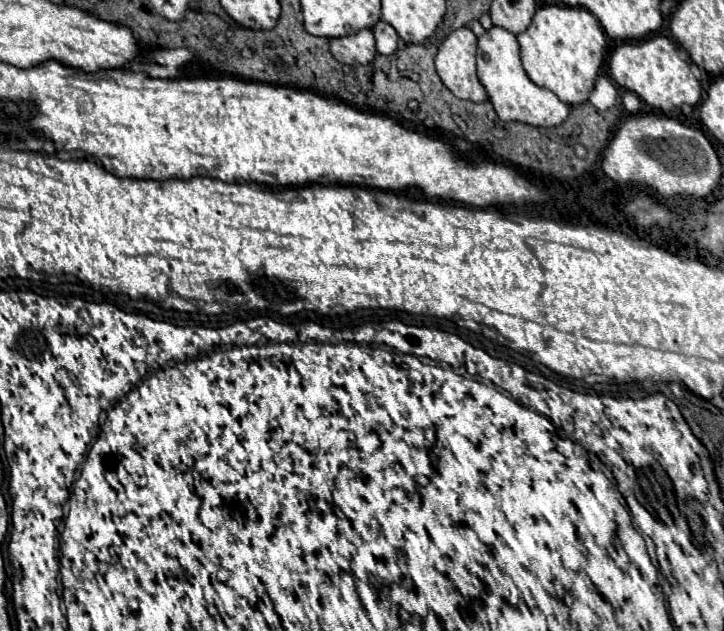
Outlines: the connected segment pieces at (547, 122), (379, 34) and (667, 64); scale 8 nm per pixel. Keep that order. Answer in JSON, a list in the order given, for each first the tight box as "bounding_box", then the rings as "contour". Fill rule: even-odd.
[{"bounding_box":[477,27,569,127],"contour":[[[491,27],[479,37],[477,49],[477,75],[483,87],[489,93],[489,101],[493,103],[497,115],[503,121],[521,121],[535,127],[555,127],[561,125],[569,115],[569,105],[559,101],[559,97],[543,87],[537,87],[525,73],[519,57],[519,41],[517,37],[503,29]]]},{"bounding_box":[373,21,399,55],"contour":[[[379,21],[373,27],[373,33],[375,33],[375,41],[377,41],[377,51],[381,55],[393,55],[397,49],[397,41],[399,41],[397,31],[389,23]]]},{"bounding_box":[609,35,701,111],"contour":[[[661,35],[619,45],[609,61],[611,77],[617,85],[637,93],[649,107],[659,111],[679,109],[681,105],[697,105],[701,99],[701,83],[691,73],[689,63],[681,59],[677,45]]]}]

